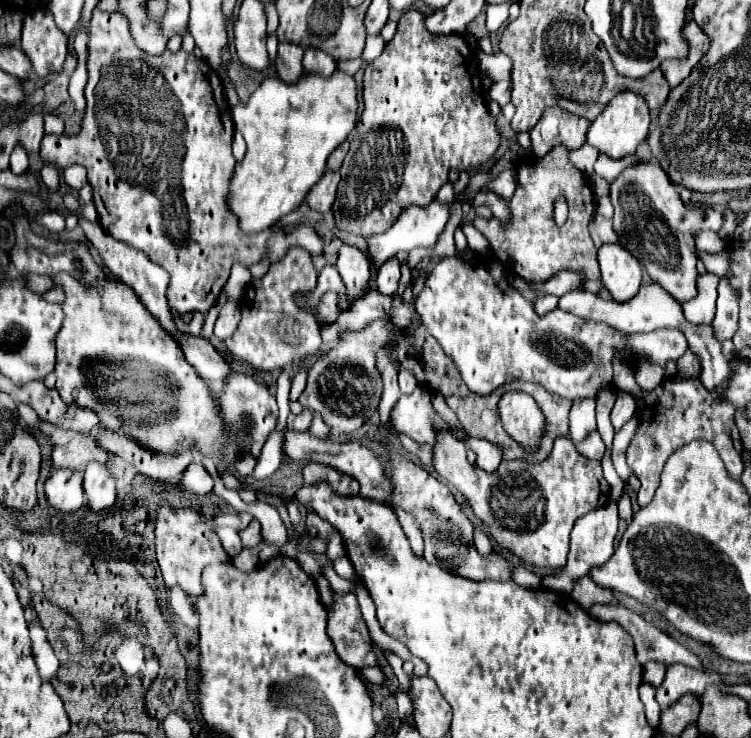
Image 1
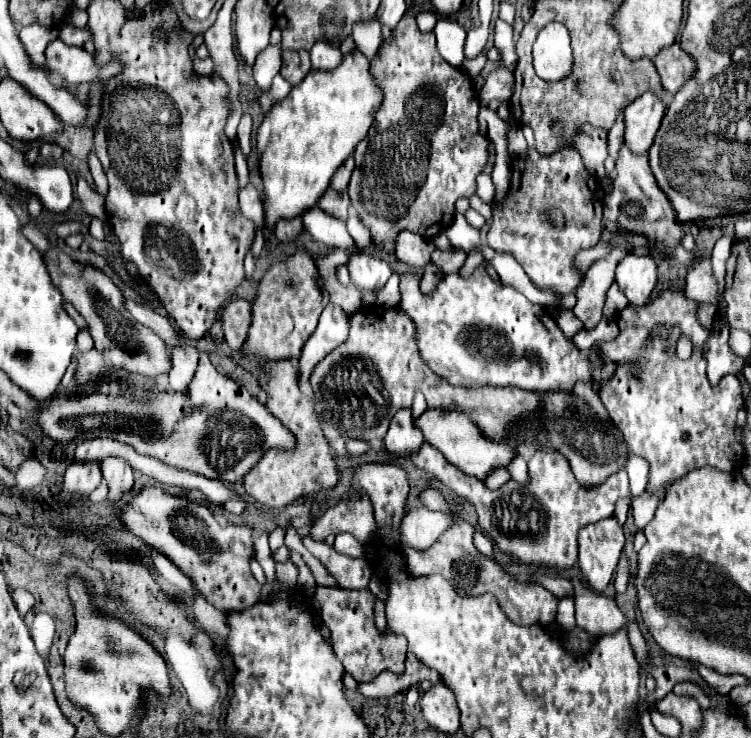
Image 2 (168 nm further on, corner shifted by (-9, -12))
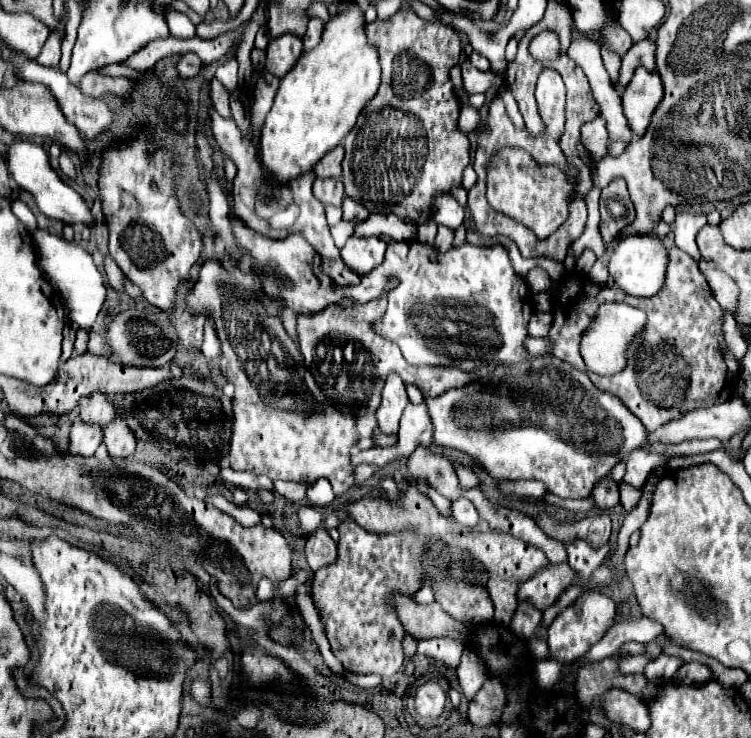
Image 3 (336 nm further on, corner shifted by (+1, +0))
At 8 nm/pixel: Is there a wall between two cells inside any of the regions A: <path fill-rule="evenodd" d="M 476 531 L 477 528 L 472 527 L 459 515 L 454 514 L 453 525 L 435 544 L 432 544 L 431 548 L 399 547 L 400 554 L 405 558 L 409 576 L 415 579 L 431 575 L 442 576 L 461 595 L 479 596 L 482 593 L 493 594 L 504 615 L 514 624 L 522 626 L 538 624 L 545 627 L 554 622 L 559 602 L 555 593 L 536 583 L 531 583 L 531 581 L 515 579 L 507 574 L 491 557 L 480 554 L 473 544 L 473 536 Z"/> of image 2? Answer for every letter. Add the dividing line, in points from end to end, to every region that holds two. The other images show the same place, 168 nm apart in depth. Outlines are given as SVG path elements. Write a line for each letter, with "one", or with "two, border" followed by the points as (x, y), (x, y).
A: one

